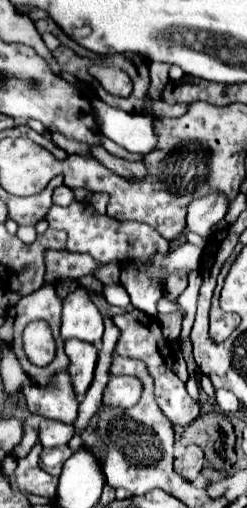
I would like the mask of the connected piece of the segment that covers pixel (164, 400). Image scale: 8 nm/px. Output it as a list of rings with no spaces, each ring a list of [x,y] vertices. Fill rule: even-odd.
[[[131,310],[127,314],[119,314],[113,316],[113,322],[119,326],[121,336],[119,342],[115,346],[115,352],[121,356],[129,358],[137,358],[141,362],[145,362],[147,372],[153,378],[155,384],[155,400],[157,406],[163,410],[163,414],[171,420],[171,424],[175,426],[189,426],[197,416],[199,416],[199,402],[193,400],[187,390],[185,390],[185,382],[179,380],[179,376],[173,372],[173,364],[175,364],[175,354],[171,350],[171,344],[163,338],[161,334],[161,326],[157,322],[157,318],[153,316],[145,316],[145,312],[137,312]]]

